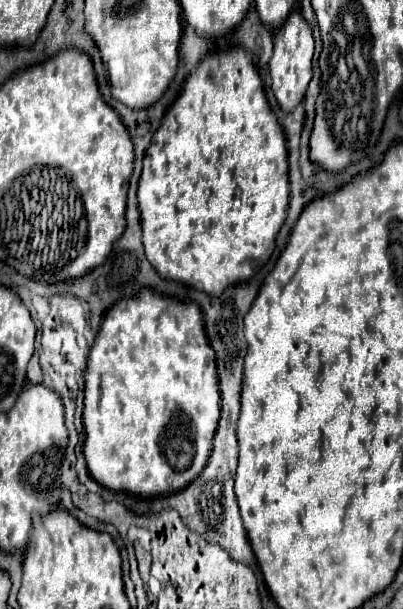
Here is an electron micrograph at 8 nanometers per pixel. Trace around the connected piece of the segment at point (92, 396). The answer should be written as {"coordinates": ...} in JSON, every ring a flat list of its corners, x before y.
{"coordinates":[[148,288,136,298,116,302,104,316,84,378,84,458,90,476,100,486,138,498,156,498,180,492,198,478,210,458,220,418,220,380,196,304,184,304]]}

